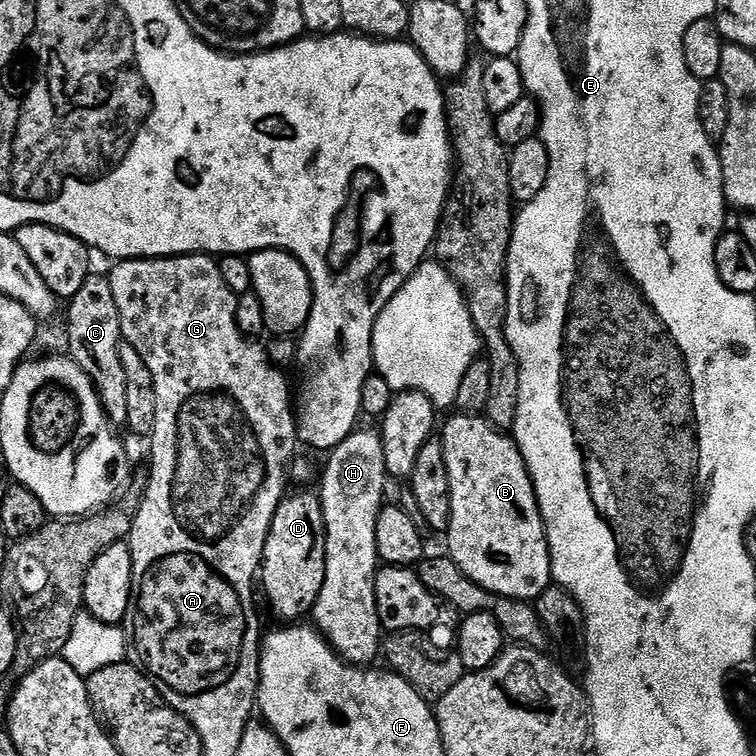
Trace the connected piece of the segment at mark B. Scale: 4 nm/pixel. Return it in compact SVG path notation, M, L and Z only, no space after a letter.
M455 415L442 424L446 470L450 474L452 491L452 517L446 533L450 558L471 580L478 582L478 586L494 594L508 596L511 600L539 601L553 583L552 555L548 549L548 529L544 527L532 476L520 448L507 431L495 428L483 415Z

